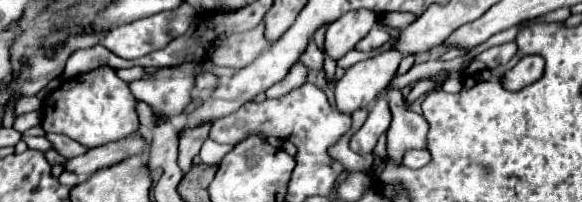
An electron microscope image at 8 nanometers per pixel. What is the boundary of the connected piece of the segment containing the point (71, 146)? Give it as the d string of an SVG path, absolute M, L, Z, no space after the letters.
M46 134L46 138L48 138L48 142L52 144L52 148L54 148L58 154L68 156L68 158L72 158L74 154L82 154L82 150L84 150L84 146L80 146L78 142L70 140L70 138L62 136L62 134Z

